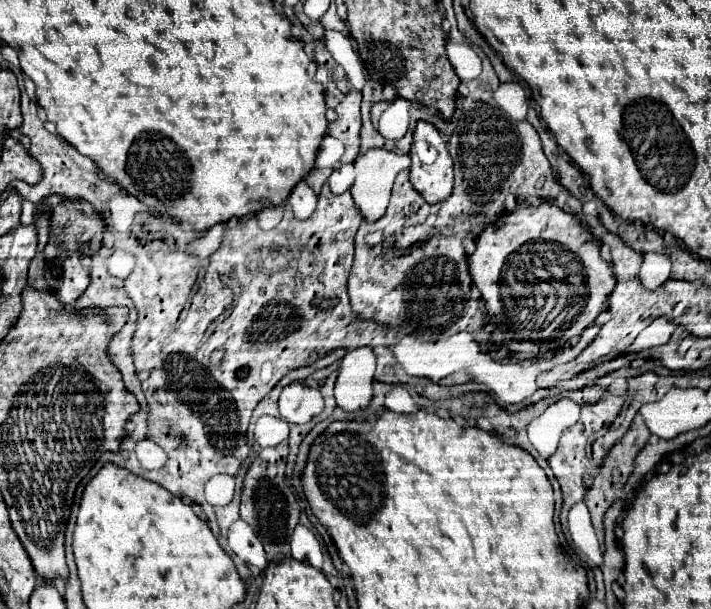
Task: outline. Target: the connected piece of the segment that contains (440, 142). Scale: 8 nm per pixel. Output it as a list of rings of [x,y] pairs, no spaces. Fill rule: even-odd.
[[[419,121],[413,133],[413,147],[411,147],[411,175],[409,181],[413,185],[413,189],[429,203],[441,203],[445,201],[451,193],[453,193],[453,159],[447,153],[447,141],[445,137],[431,125],[425,121]],[[419,149],[427,149],[427,157],[419,155]]]

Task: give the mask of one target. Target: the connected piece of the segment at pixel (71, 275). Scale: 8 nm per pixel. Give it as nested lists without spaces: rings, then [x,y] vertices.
[[[69,257],[69,261],[65,261],[61,287],[55,291],[59,303],[69,305],[69,303],[77,301],[87,291],[89,279],[91,279],[89,271],[81,265],[79,257]]]

